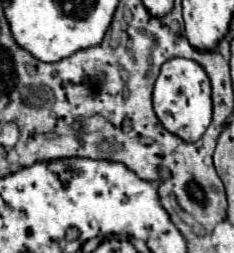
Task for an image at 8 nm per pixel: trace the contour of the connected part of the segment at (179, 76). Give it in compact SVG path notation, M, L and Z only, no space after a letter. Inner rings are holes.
M182 57L166 61L154 84L154 113L160 123L182 141L198 141L212 121L210 79L206 77L204 69L198 63Z

